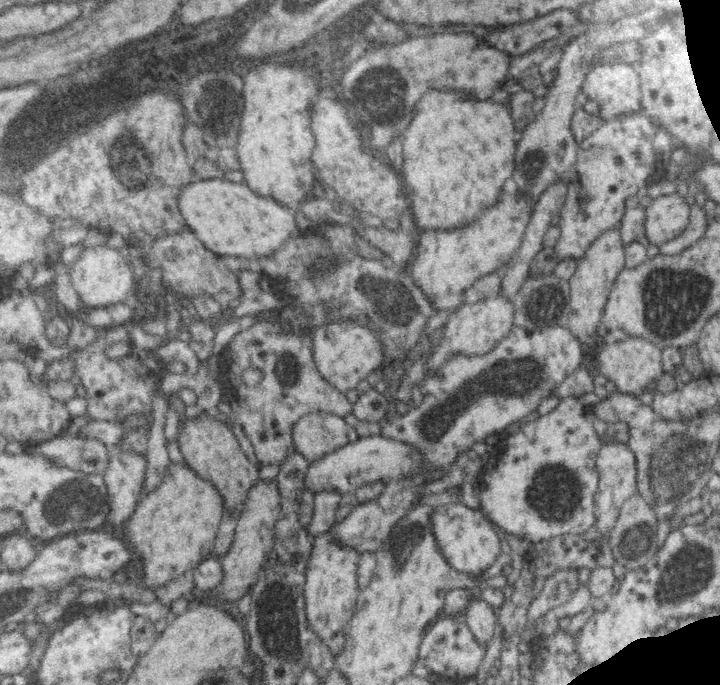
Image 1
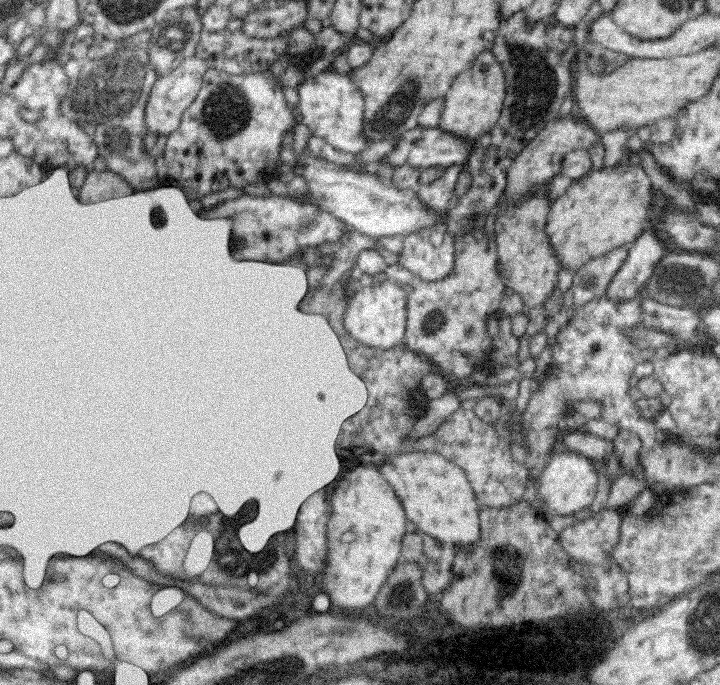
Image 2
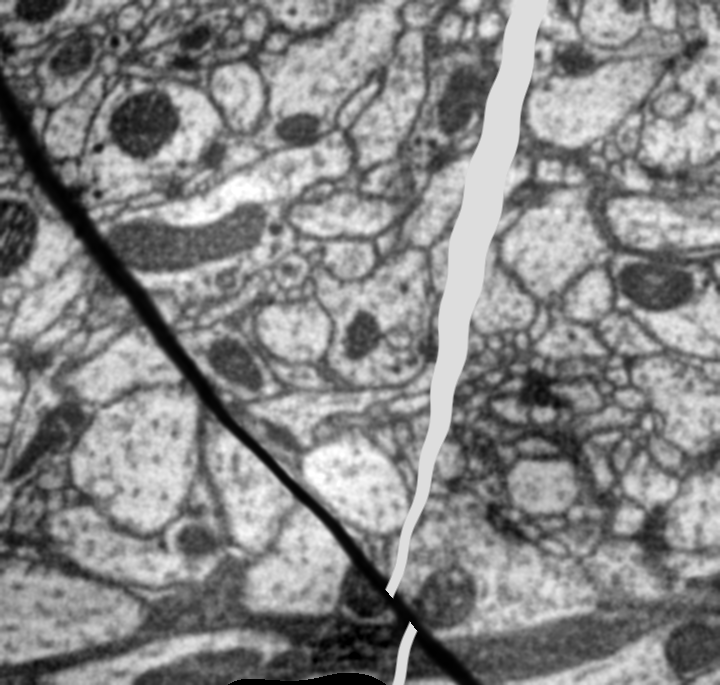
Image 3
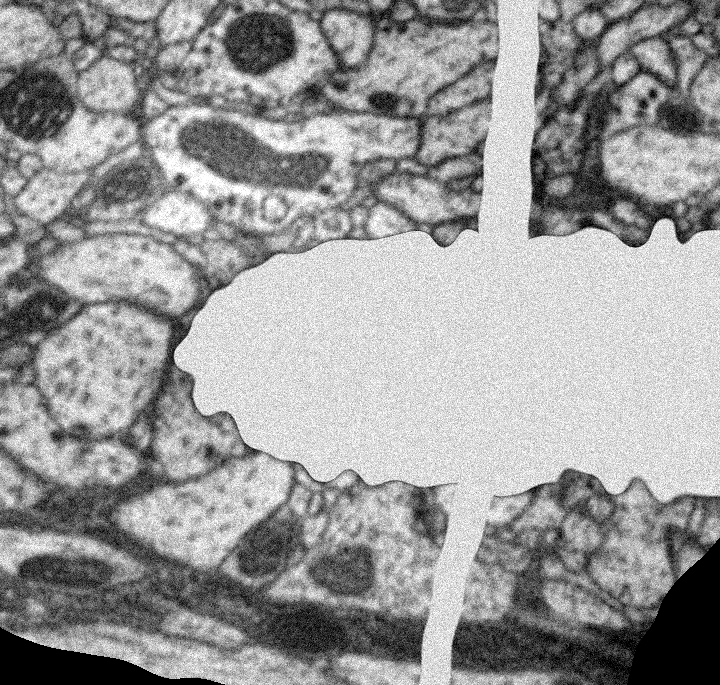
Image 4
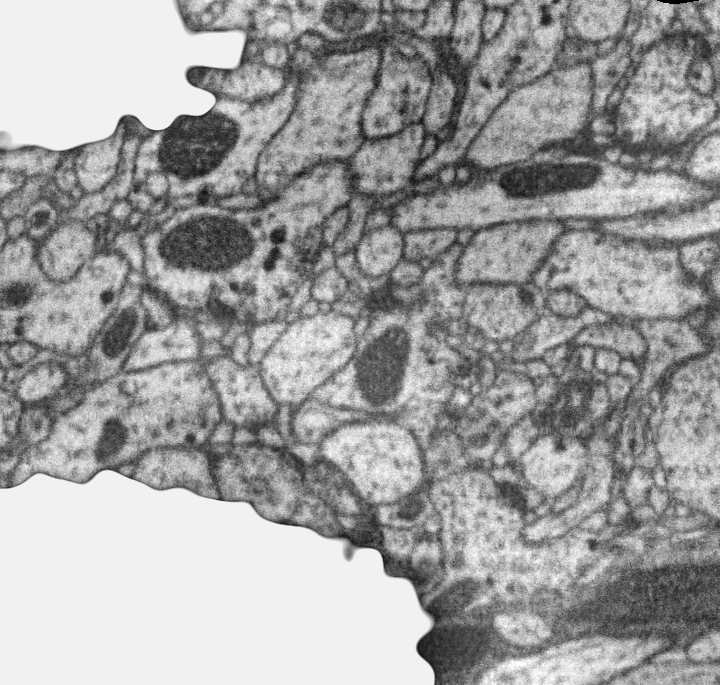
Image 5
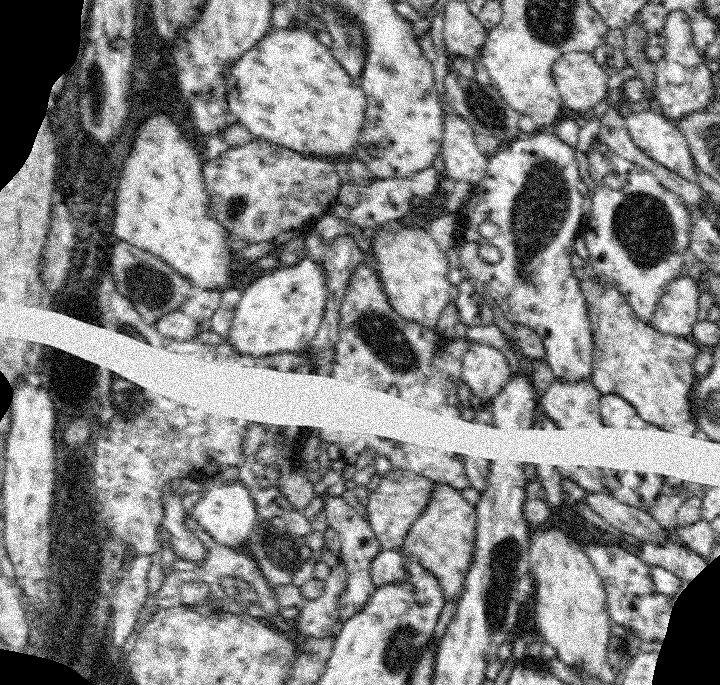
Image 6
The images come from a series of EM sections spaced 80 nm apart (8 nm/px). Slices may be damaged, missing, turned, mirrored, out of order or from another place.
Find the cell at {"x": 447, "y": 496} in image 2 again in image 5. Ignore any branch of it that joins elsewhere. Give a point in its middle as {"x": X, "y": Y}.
{"x": 383, "y": 461}

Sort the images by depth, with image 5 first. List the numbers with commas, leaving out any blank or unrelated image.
5, 6, 4, 3, 1, 2

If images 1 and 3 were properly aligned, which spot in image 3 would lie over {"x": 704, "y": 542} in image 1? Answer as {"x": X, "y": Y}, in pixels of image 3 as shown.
{"x": 12, "y": 28}

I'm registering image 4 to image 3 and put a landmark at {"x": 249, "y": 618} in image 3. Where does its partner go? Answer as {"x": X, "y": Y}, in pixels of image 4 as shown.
{"x": 149, "y": 539}

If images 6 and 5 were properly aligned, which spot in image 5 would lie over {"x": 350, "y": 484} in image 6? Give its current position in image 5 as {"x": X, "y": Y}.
{"x": 493, "y": 353}

